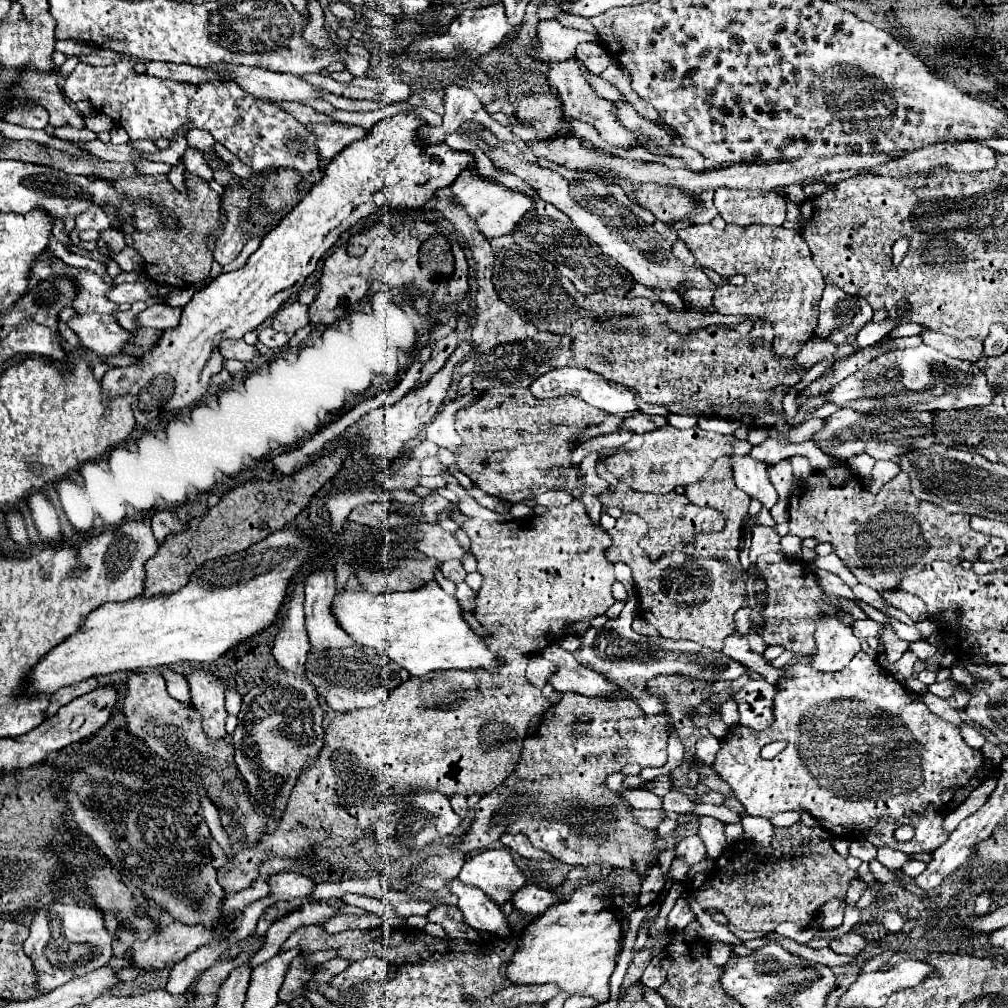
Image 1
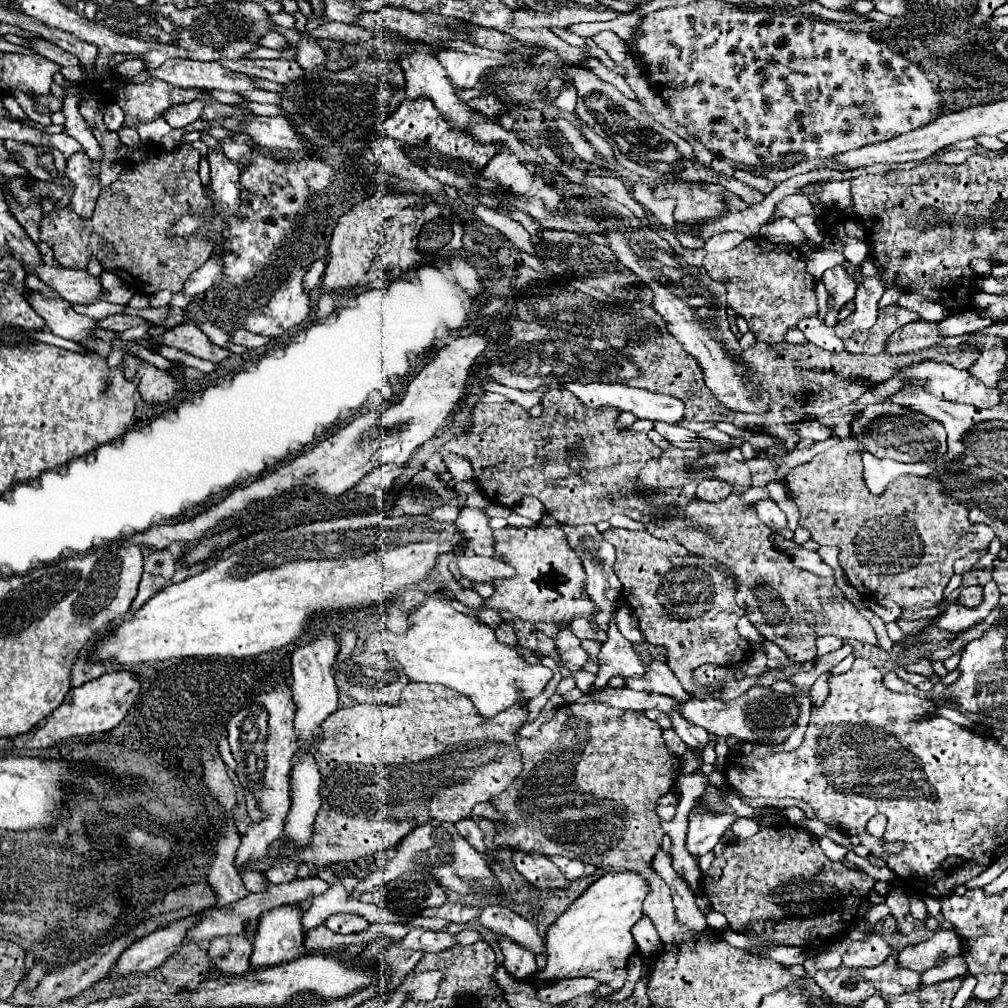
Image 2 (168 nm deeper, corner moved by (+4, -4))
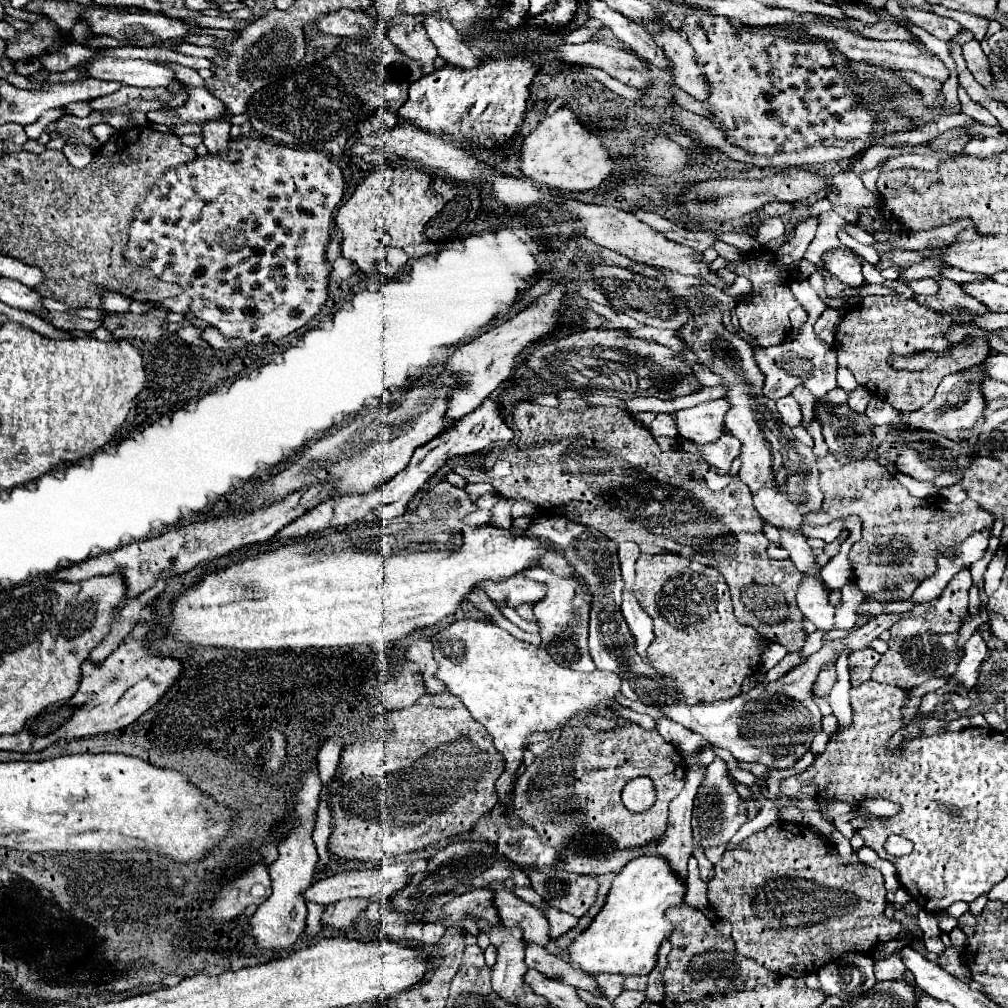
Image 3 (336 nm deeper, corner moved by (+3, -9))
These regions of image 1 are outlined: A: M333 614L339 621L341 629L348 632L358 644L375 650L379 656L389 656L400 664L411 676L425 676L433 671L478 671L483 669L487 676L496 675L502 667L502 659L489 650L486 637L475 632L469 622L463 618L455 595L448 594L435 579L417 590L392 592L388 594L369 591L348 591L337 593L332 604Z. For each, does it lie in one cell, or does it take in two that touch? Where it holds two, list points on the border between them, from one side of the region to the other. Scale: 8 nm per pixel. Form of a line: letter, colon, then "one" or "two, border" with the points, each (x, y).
A: one

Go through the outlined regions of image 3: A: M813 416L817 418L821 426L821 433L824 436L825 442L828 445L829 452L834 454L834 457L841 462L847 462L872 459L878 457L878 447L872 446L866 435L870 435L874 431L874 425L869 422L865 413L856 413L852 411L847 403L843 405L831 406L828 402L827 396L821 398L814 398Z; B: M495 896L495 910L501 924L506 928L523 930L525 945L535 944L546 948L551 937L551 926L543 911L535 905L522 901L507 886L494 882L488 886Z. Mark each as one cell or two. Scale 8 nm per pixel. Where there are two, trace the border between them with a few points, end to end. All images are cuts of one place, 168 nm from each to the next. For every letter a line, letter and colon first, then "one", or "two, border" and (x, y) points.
A: one
B: one

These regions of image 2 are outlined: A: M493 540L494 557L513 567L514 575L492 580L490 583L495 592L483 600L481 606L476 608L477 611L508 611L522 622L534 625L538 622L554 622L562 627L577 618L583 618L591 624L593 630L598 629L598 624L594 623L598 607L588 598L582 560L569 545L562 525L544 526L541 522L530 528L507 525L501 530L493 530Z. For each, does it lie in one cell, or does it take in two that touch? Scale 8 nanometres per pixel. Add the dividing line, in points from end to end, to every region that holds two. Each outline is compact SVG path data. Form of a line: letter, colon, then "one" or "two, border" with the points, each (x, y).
A: one

